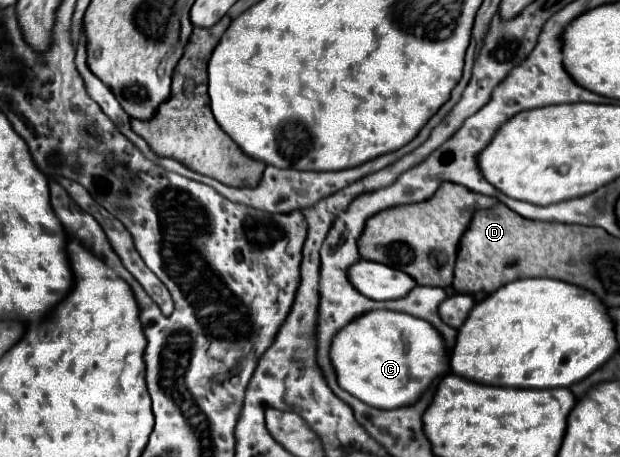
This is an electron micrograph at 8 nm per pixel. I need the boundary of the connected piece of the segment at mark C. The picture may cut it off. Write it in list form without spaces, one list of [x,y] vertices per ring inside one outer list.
[[[387,309],[363,313],[341,327],[331,341],[329,355],[337,383],[353,397],[379,409],[415,403],[435,377],[449,373],[449,355],[441,335],[423,319]]]

